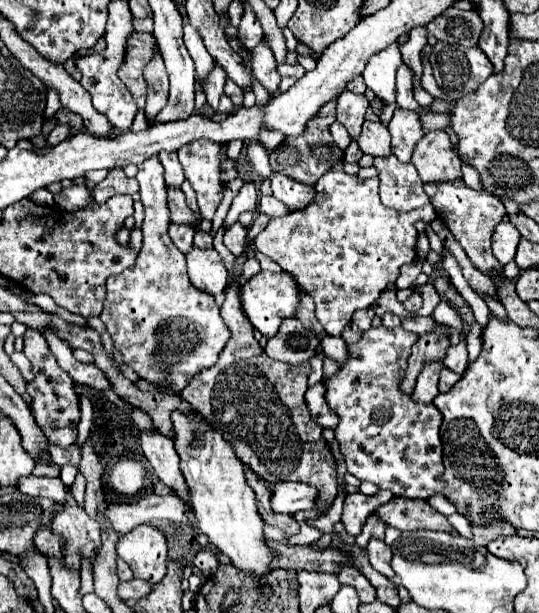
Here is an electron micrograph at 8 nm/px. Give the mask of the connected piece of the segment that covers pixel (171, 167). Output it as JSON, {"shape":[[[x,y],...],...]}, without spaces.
{"shape":[[[171,152],[167,158],[159,158],[159,160],[165,168],[165,184],[179,188],[185,182],[185,178],[183,178],[183,168],[177,160],[177,152]]]}

